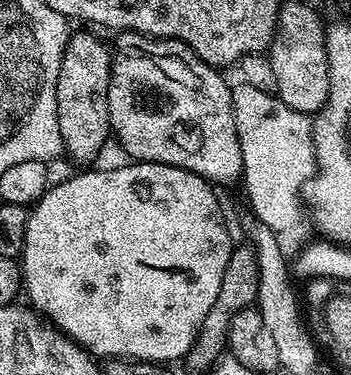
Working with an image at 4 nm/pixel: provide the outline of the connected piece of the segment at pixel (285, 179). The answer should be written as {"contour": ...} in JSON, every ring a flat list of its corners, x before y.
{"contour":[[241,80,238,81,238,86,232,87,233,92,233,110,237,114,237,135,239,136,239,148,243,152,243,168,241,169,240,181,245,182,245,198,249,201,249,206,252,217,258,218,263,224,267,224,272,230,278,232,284,232,289,230,297,221,301,218,301,210,303,214,303,191,305,189,306,182,317,173,317,157,315,156,315,148,313,147,313,118,308,114,300,114,295,112,291,108,287,108,287,104,283,104,281,99,268,94,262,90,256,90,250,82]]}

